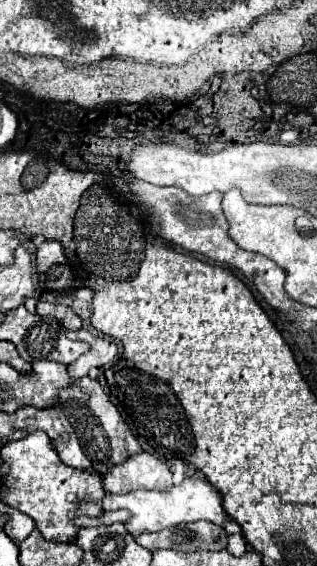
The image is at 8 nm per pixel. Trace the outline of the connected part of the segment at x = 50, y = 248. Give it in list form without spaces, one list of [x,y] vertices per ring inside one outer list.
[[[48,240],[38,246],[36,268],[38,272],[58,272],[58,264],[62,264],[62,258],[66,258],[62,246],[54,240]]]

